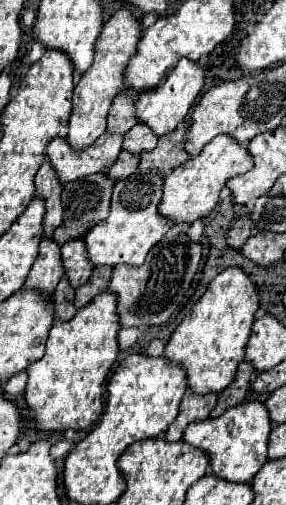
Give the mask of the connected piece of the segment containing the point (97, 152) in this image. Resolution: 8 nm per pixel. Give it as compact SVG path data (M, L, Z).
M105 132L97 142L87 146L85 150L75 150L65 136L55 136L47 144L47 156L57 170L61 182L77 180L85 174L93 174L97 170L107 170L121 152L123 134Z

